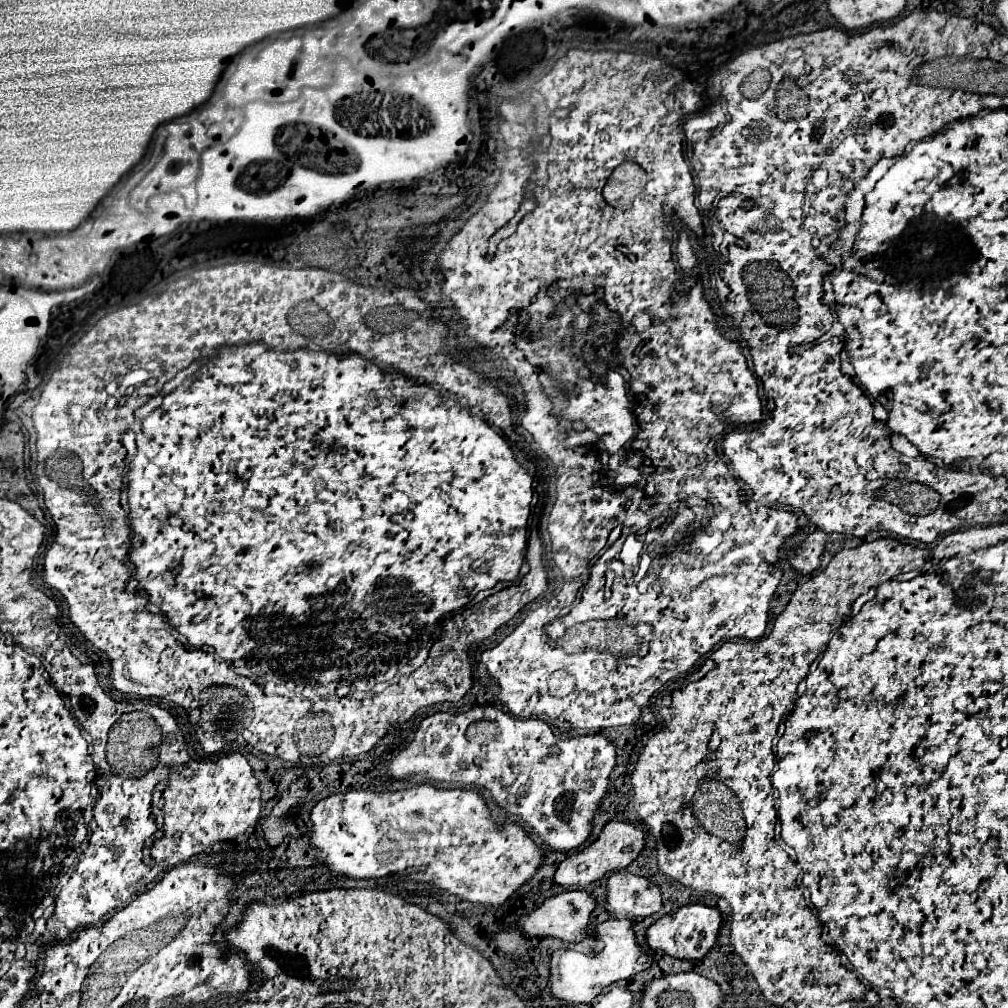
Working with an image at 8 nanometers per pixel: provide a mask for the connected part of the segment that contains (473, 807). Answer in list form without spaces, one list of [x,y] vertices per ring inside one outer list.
[[[418,784],[418,786],[412,786],[408,790],[382,792],[382,794],[352,790],[352,792],[346,792],[346,794],[332,794],[326,800],[318,802],[318,806],[314,806],[312,822],[314,822],[314,834],[312,834],[310,842],[318,850],[318,860],[322,860],[328,870],[334,870],[334,872],[350,876],[350,878],[382,878],[382,876],[388,876],[388,874],[396,874],[396,872],[404,872],[408,868],[414,868],[414,880],[430,882],[430,884],[438,886],[438,888],[442,888],[450,894],[456,894],[462,900],[470,900],[470,902],[478,902],[478,904],[492,904],[492,906],[504,904],[520,886],[524,886],[536,874],[536,870],[542,866],[542,860],[544,860],[542,848],[536,846],[536,842],[524,832],[524,828],[520,824],[516,824],[516,822],[504,822],[504,824],[494,822],[490,818],[490,810],[488,810],[484,798],[478,792],[472,792],[472,790],[458,790],[458,788],[440,790],[440,788],[434,788],[430,784]]]

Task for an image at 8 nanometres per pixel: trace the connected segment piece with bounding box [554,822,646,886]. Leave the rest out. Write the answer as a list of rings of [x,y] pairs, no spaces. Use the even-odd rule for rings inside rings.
[[[610,822],[610,824],[604,826],[600,838],[594,844],[590,844],[584,850],[570,852],[560,862],[554,880],[560,886],[586,886],[586,884],[592,884],[592,882],[604,878],[610,872],[624,870],[626,866],[630,866],[638,858],[638,854],[642,852],[644,844],[646,844],[646,838],[644,838],[644,832],[640,828],[636,828],[632,824],[624,824],[624,822]]]

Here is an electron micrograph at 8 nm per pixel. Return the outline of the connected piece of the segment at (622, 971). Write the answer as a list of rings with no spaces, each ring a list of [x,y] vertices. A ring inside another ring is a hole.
[[[610,918],[602,922],[596,930],[596,936],[602,940],[604,948],[592,954],[580,954],[574,950],[556,950],[550,962],[550,986],[552,994],[566,1002],[574,1004],[590,1004],[598,994],[602,994],[608,986],[628,980],[638,972],[646,970],[650,964],[644,962],[644,952],[636,942],[636,932],[632,930],[630,920]]]

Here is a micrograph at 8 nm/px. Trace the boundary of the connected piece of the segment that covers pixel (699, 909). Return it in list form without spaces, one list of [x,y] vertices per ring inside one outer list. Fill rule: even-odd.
[[[688,904],[654,922],[646,930],[648,944],[652,950],[662,950],[664,954],[680,960],[700,960],[716,946],[720,924],[722,924],[722,914],[716,908],[704,906],[704,904]]]

